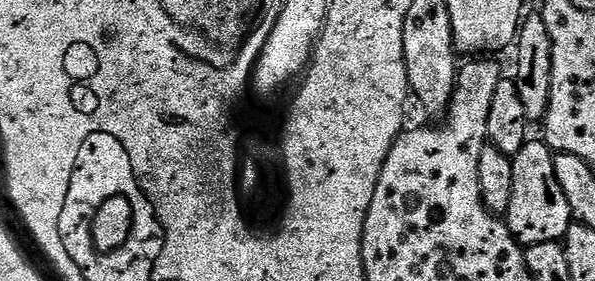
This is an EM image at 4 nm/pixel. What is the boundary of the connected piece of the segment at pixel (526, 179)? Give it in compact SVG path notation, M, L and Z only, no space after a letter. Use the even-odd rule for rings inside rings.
M528 140L511 160L511 203L505 215L511 235L524 247L558 242L573 225L569 200L557 181L555 154L543 140Z

